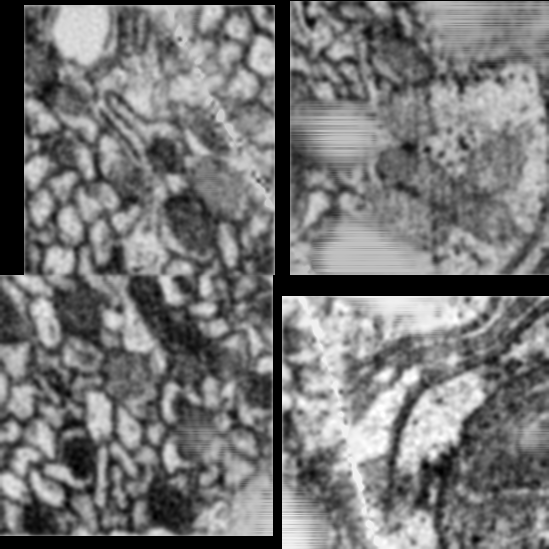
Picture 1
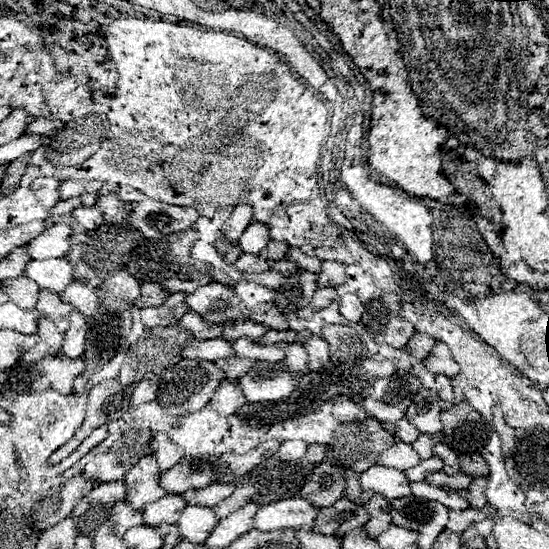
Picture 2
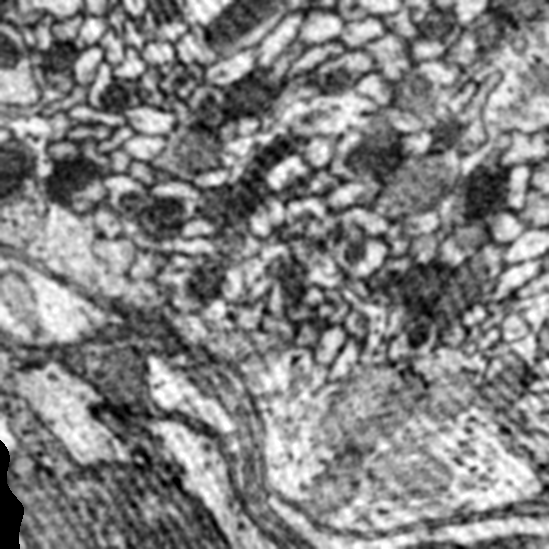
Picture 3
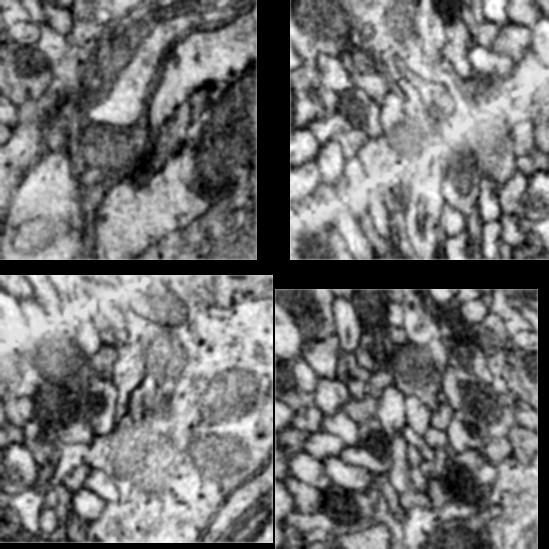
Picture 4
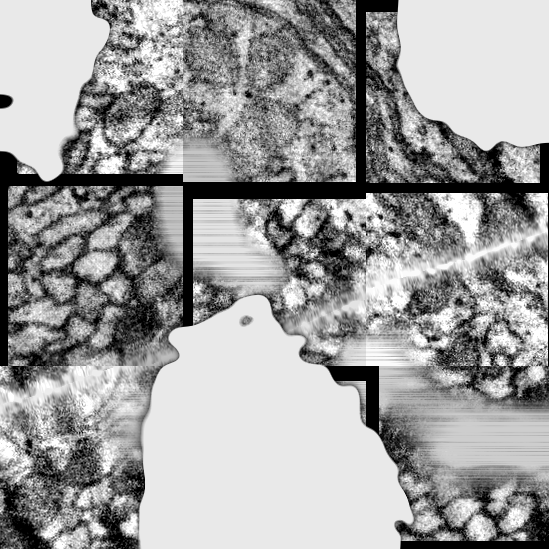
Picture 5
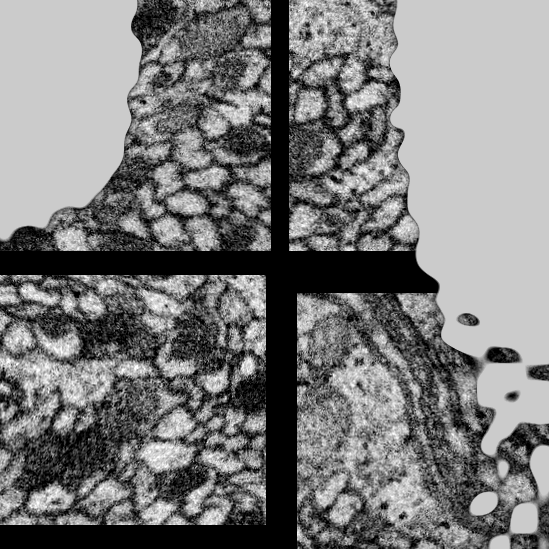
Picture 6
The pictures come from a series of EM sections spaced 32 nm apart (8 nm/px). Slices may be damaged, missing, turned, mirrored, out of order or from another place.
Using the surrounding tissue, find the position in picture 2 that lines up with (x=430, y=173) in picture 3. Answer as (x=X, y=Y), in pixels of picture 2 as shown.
(x=145, y=359)

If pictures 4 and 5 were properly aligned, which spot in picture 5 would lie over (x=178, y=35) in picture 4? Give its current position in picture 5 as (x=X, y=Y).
(x=400, y=148)

